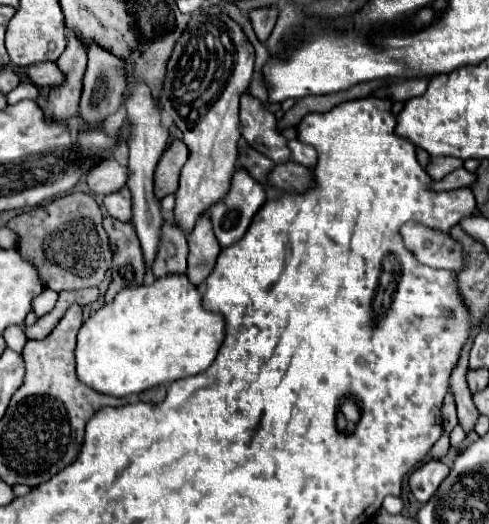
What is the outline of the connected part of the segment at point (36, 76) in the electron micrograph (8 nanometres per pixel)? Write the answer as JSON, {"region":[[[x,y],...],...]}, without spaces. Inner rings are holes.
{"region":[[[50,61],[34,63],[26,69],[26,73],[36,87],[54,87],[62,83],[62,71],[58,69],[56,63],[50,63]]]}

